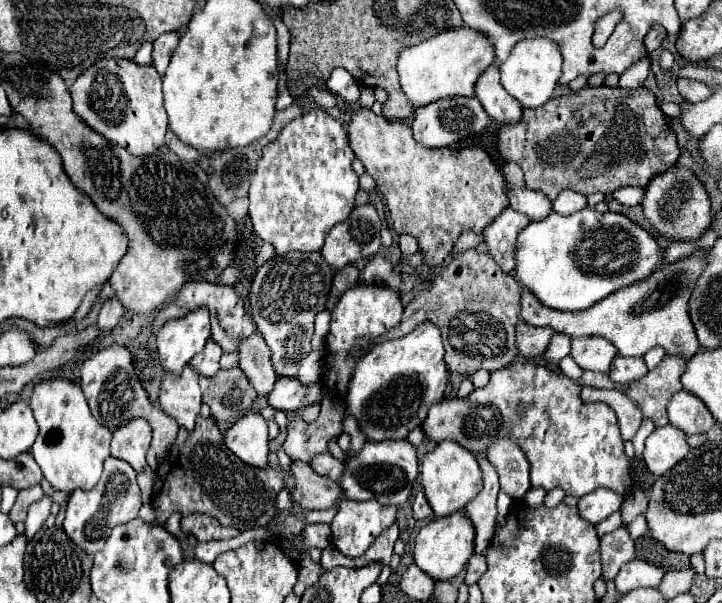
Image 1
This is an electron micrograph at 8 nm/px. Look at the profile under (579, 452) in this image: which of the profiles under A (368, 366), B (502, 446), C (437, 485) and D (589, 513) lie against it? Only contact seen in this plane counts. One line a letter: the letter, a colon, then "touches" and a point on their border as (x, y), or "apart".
A: touches (428, 408)
B: touches (522, 447)
C: touches (458, 443)
D: touches (602, 486)

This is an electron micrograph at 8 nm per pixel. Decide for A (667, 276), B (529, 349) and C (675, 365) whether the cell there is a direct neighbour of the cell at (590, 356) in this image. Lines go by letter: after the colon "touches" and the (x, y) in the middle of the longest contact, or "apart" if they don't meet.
A: touches (598, 337)
B: apart
C: apart

